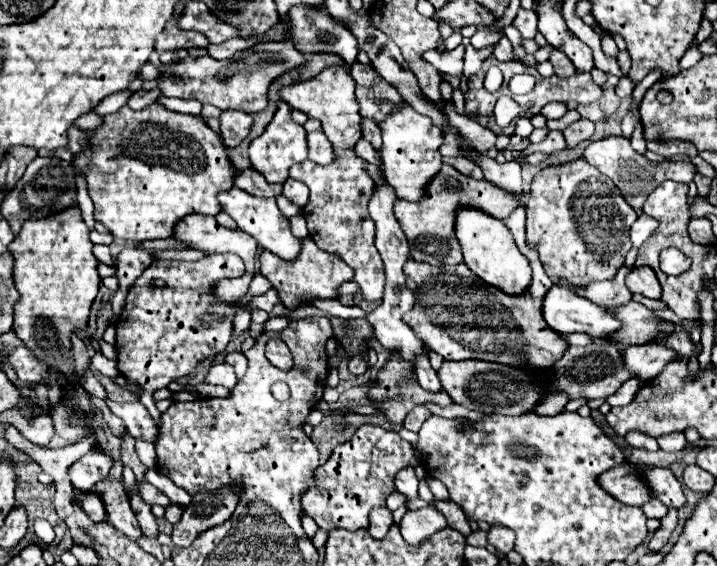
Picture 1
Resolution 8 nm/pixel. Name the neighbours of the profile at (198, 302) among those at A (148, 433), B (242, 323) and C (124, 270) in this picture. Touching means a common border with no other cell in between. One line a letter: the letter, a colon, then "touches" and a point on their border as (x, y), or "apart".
A: touches (145, 406)
B: touches (234, 318)
C: touches (134, 283)

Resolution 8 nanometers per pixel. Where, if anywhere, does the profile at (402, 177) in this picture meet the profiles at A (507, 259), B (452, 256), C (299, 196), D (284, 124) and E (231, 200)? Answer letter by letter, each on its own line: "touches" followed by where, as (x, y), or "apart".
A: apart
B: touches (426, 189)
C: apart
D: apart
E: apart

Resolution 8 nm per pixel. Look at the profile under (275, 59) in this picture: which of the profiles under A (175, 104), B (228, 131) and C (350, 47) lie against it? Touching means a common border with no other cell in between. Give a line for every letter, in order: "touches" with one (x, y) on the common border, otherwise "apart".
A: touches (182, 98)
B: touches (238, 110)
C: touches (296, 46)

